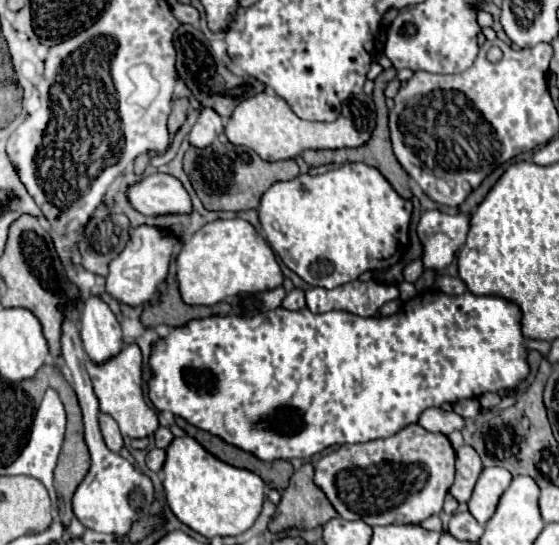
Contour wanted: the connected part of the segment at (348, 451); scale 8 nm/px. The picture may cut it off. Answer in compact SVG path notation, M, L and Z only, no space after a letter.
M409 424L393 436L367 444L343 444L323 456L315 466L315 484L325 492L337 514L345 520L379 524L421 524L425 518L443 510L445 494L455 478L455 452L449 438L441 432L427 432L419 424Z

